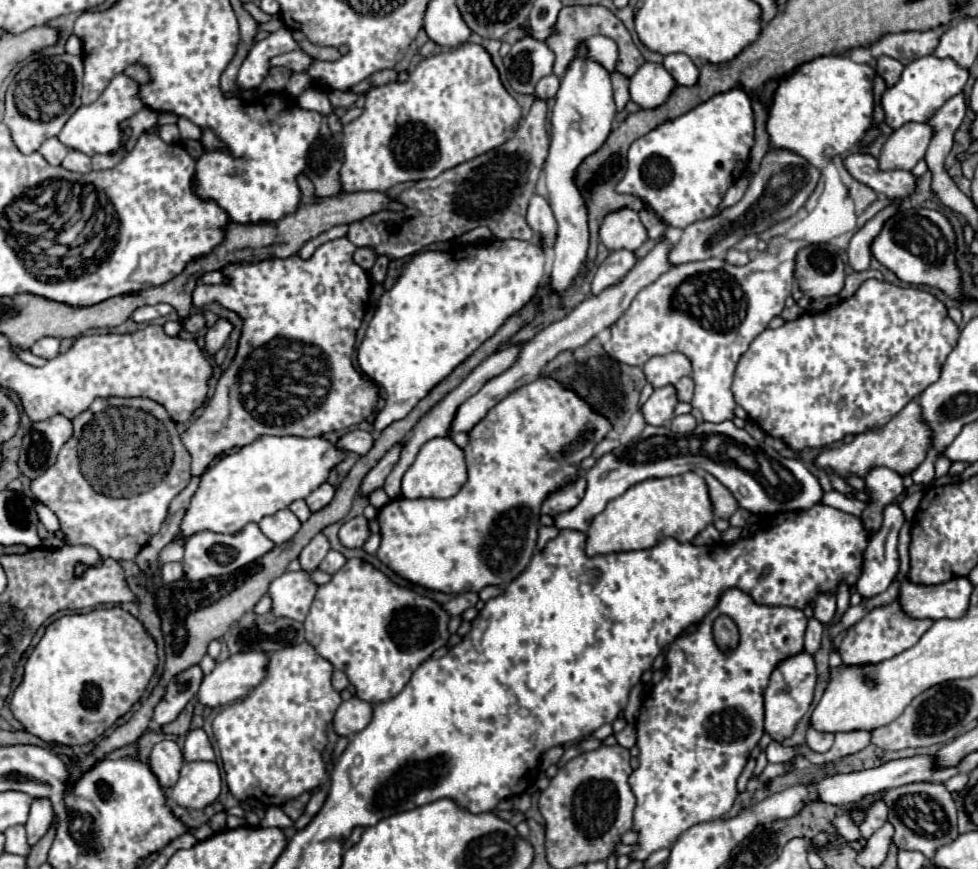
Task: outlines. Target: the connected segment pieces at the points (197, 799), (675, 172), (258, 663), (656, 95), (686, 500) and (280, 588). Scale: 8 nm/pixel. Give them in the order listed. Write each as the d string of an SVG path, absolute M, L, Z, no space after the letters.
M206 761L184 763L178 783L172 787L172 799L186 809L204 809L220 795L222 779L218 765Z
M730 89L714 95L712 99L700 103L688 113L664 121L656 129L648 131L644 137L636 139L628 151L628 169L622 183L618 185L620 193L630 193L640 197L650 209L654 209L660 219L670 227L688 227L698 219L714 215L726 189L744 175L748 167L748 155L754 145L754 115L750 99L742 89Z
M248 651L246 655L232 655L216 663L214 671L204 675L196 693L198 703L204 707L220 707L234 699L248 695L266 675L268 655Z
M644 63L630 79L630 99L640 107L658 107L676 87L672 75L660 63Z
M688 471L686 475L662 477L662 479L644 479L632 485L620 497L608 501L606 509L594 517L588 531L586 553L618 553L618 551L636 551L648 549L658 539L666 535L686 543L692 541L706 525L714 519L712 501L708 495L706 481L696 471Z
M284 571L268 585L272 599L272 615L304 621L314 601L318 585L310 579L310 571Z

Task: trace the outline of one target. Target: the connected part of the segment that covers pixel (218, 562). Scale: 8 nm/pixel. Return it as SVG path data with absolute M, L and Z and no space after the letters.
M248 523L242 531L224 535L224 533L214 533L214 531L198 531L184 541L184 577L190 581L204 581L210 577L226 575L230 571L236 571L238 567L244 567L246 563L252 563L254 559L266 555L274 543L260 531L256 523Z

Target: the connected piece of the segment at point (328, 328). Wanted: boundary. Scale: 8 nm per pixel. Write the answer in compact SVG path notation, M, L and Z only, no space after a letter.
M340 237L320 245L310 259L292 255L286 259L270 257L254 263L228 263L222 269L228 283L210 287L198 285L192 291L194 309L218 303L220 307L238 313L242 319L242 333L236 355L216 385L216 393L210 405L214 411L204 411L182 433L182 443L192 455L192 475L202 475L218 455L234 447L244 447L256 437L324 435L360 423L374 413L374 407L378 403L374 383L358 373L352 365L356 331L364 317L362 297L368 297L370 293L368 273L352 259L355 250L356 247L348 237Z

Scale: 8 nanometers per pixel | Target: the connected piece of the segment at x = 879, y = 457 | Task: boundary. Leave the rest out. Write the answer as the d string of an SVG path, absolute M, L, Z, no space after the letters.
M910 401L900 413L896 413L886 425L874 427L866 433L856 435L850 443L844 443L834 449L824 449L816 459L814 465L820 469L830 469L840 477L858 475L866 477L872 467L888 467L898 475L910 475L926 457L926 447L930 447L930 429L922 423L918 403Z

